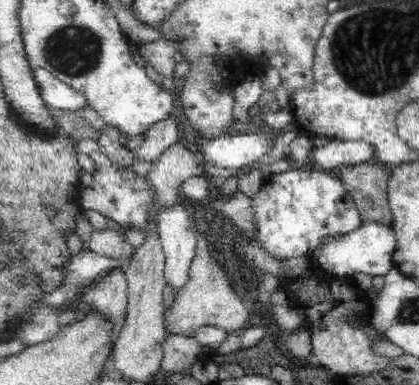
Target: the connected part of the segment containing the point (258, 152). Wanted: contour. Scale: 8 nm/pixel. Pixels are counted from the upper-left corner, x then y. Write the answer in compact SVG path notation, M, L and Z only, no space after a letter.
M222 134L218 138L208 140L208 142L201 142L204 144L199 152L206 163L214 164L218 168L224 170L238 170L244 169L249 162L254 162L262 158L272 150L276 141L274 139L264 139L264 136L236 136L234 134Z

